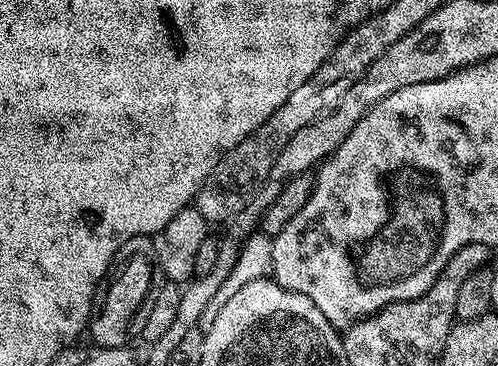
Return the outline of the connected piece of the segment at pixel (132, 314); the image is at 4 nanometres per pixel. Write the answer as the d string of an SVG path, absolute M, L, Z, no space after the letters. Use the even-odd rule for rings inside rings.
M144 234L124 242L119 252L115 252L113 262L93 298L93 312L89 315L87 327L88 337L93 337L97 346L116 350L128 347L132 338L140 339L143 324L147 324L147 316L155 305L155 296L159 296L162 281L153 238Z

